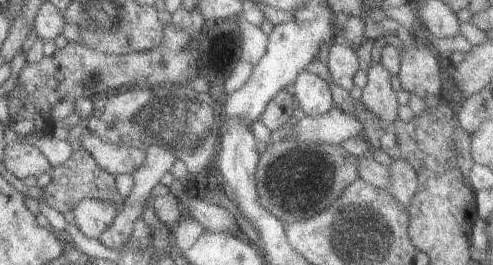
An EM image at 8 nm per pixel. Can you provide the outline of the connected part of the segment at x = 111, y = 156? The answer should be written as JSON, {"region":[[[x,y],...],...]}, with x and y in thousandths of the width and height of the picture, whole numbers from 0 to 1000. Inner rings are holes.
{"region":[[[176,483],[166,513],[166,562],[178,570],[193,615],[223,657],[272,657],[286,626],[296,570],[262,551],[219,543],[193,517]]]}

